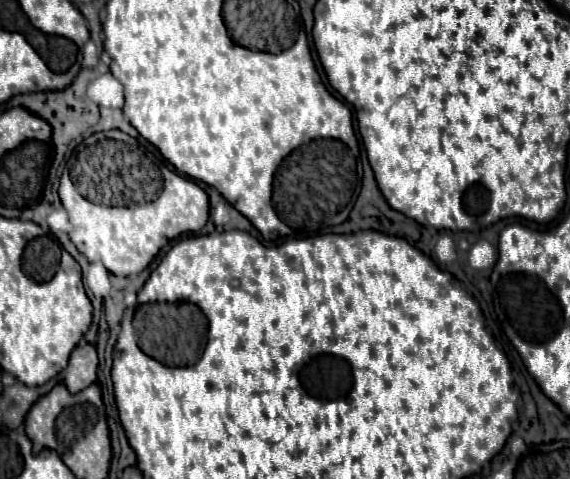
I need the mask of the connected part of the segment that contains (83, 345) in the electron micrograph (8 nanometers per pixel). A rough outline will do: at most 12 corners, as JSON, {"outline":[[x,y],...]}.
{"outline":[[80,341],[64,371],[70,393],[96,381],[96,347]]}

